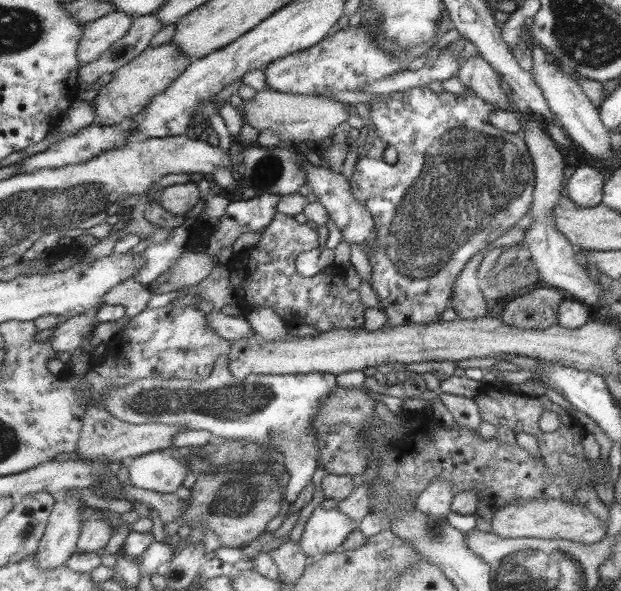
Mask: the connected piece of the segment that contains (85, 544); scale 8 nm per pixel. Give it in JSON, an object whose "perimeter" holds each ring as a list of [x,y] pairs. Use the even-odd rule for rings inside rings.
{"perimeter":[[[96,510],[94,514],[88,515],[83,520],[82,528],[76,541],[76,550],[78,554],[82,552],[95,552],[99,554],[106,546],[108,538],[113,533],[112,526],[106,522],[101,510]]]}

